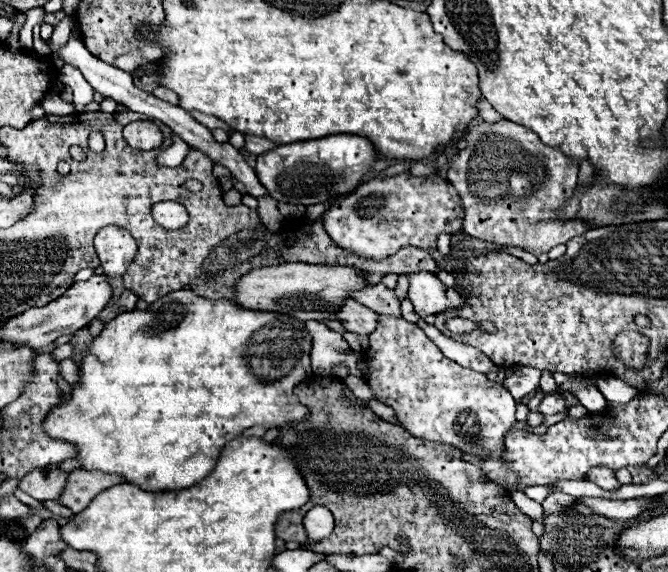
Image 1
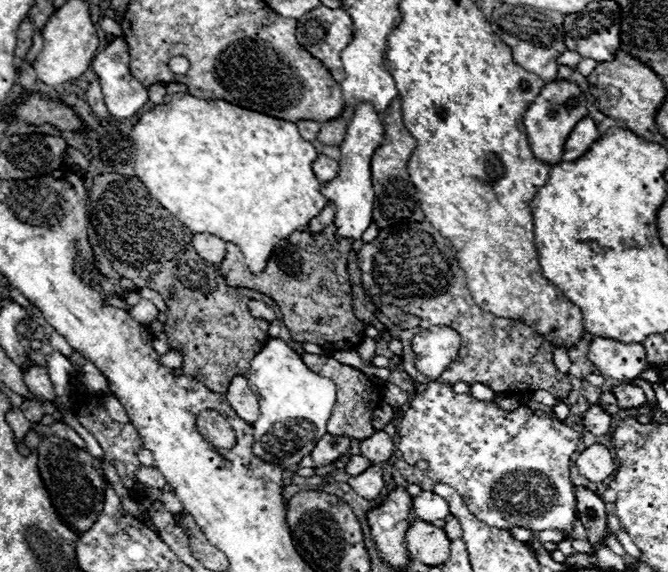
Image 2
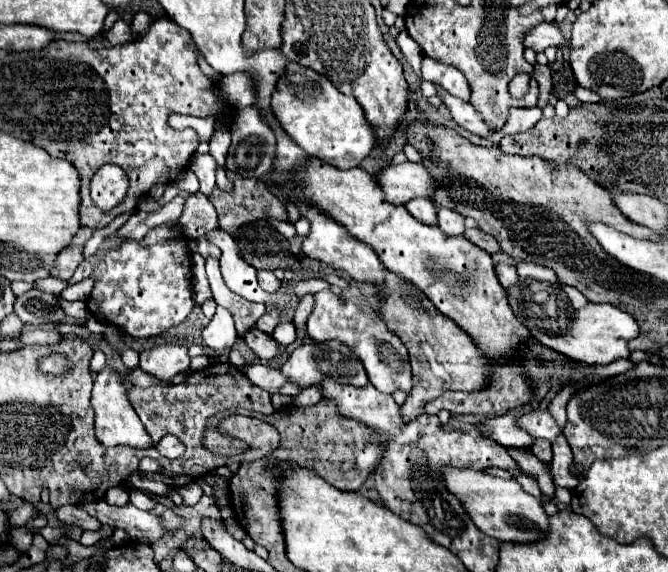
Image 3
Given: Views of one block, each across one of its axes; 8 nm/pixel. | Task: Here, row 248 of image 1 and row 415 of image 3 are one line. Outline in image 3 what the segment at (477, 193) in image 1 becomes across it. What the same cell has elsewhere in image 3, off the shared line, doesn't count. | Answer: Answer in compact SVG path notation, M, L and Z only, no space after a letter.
M534 410L530 414L524 414L516 420L516 424L520 428L524 428L532 438L542 438L542 440L554 440L560 434L558 424L554 422L554 418L550 416L550 412L542 412L542 410Z

